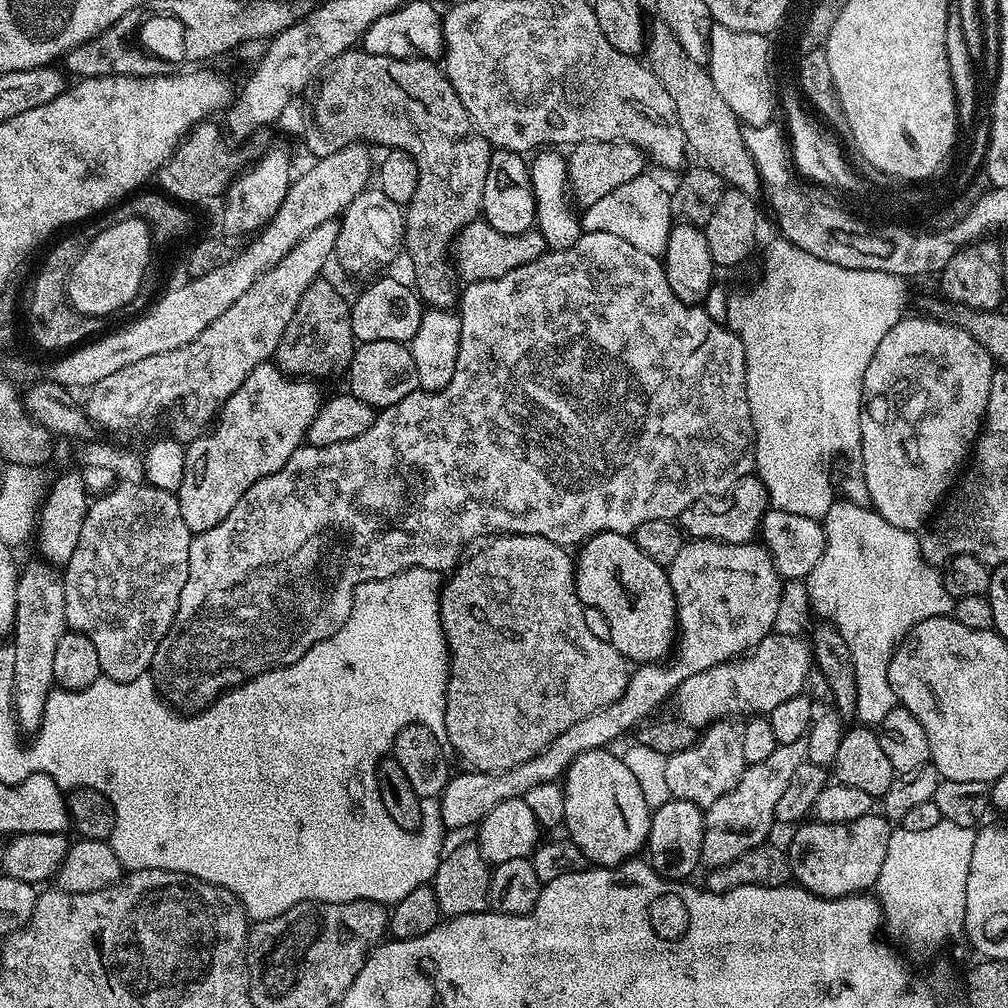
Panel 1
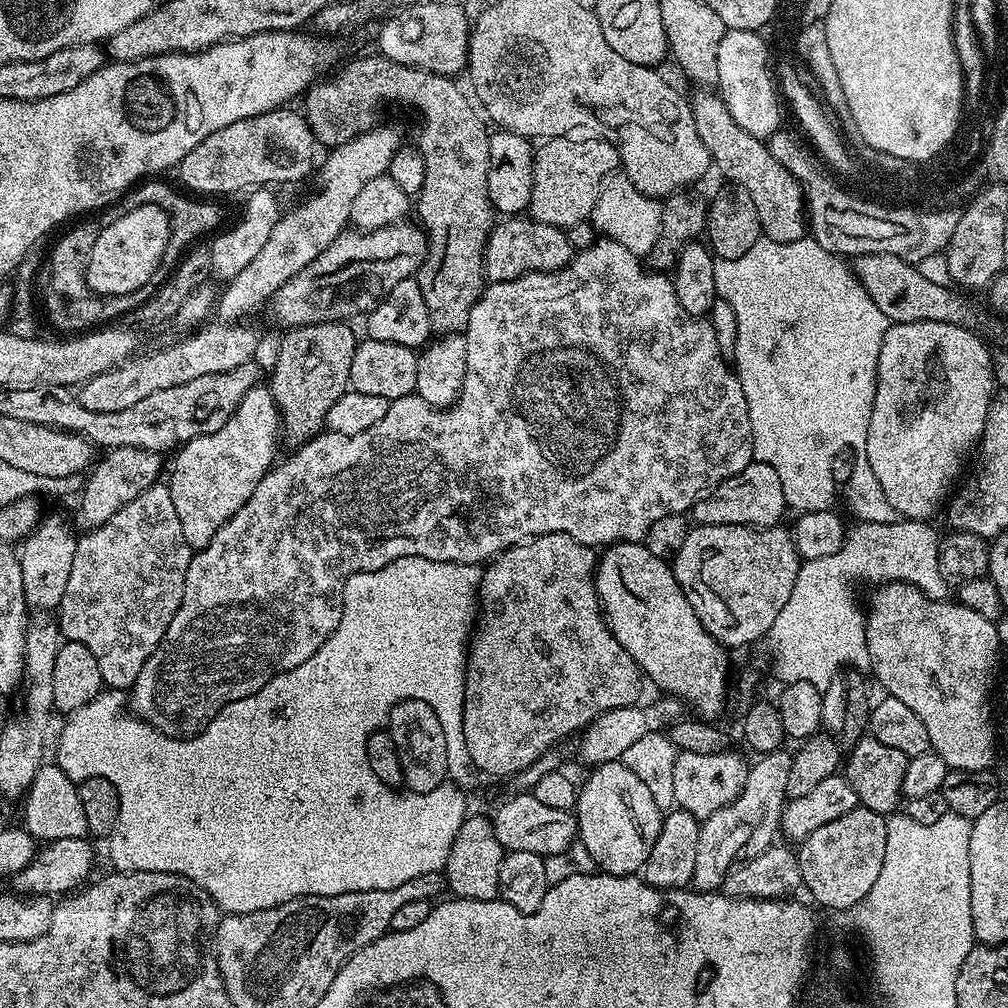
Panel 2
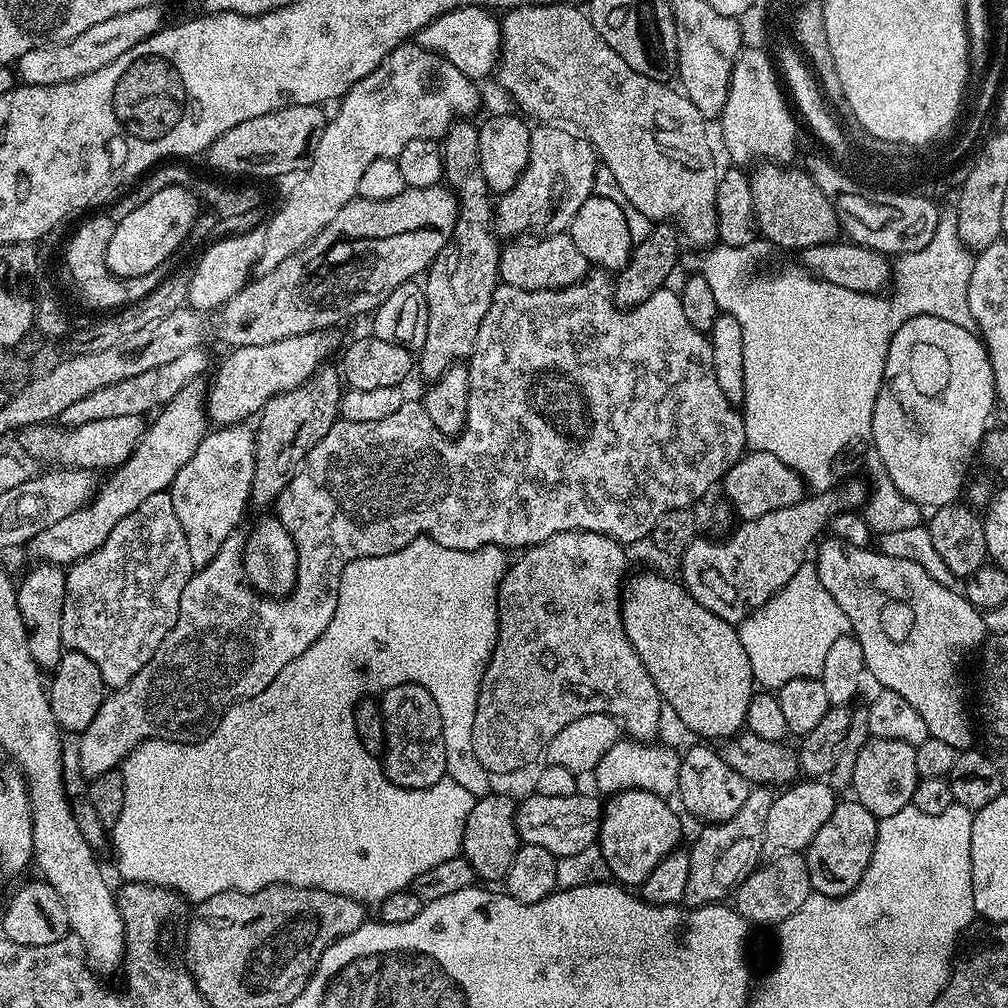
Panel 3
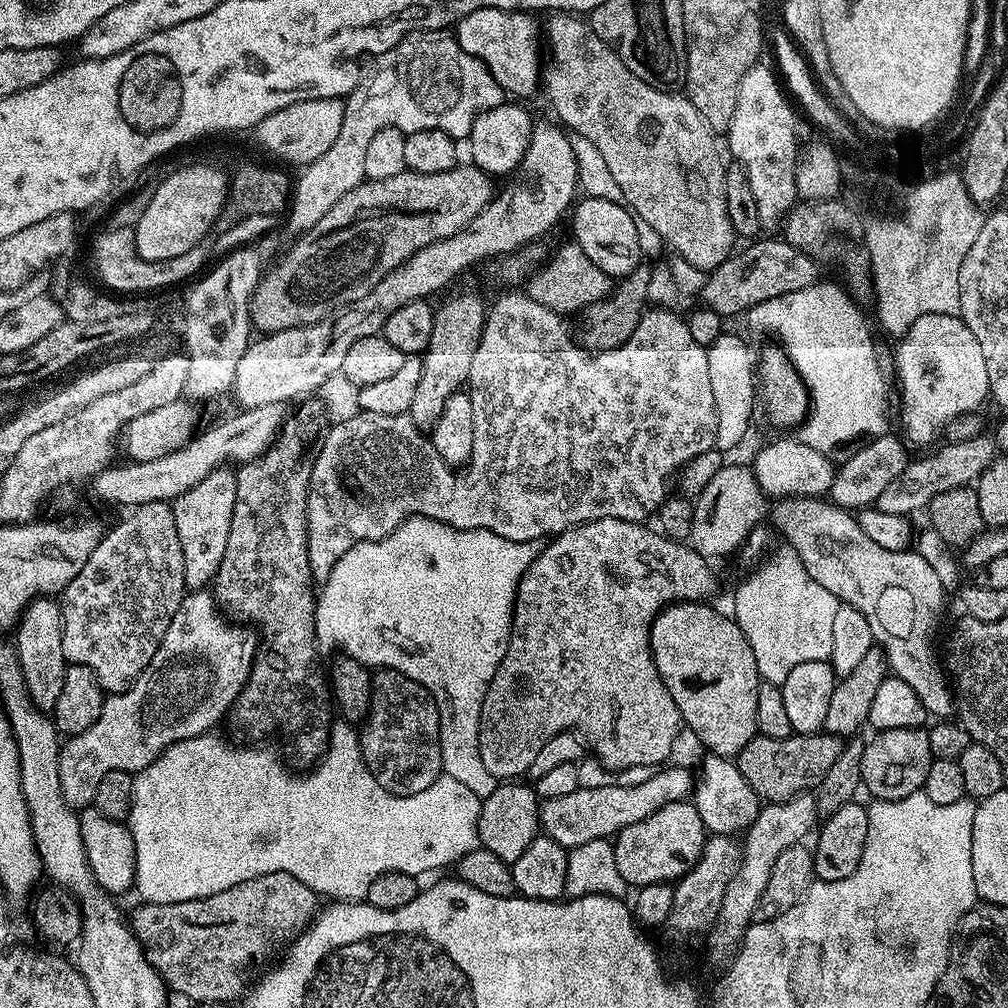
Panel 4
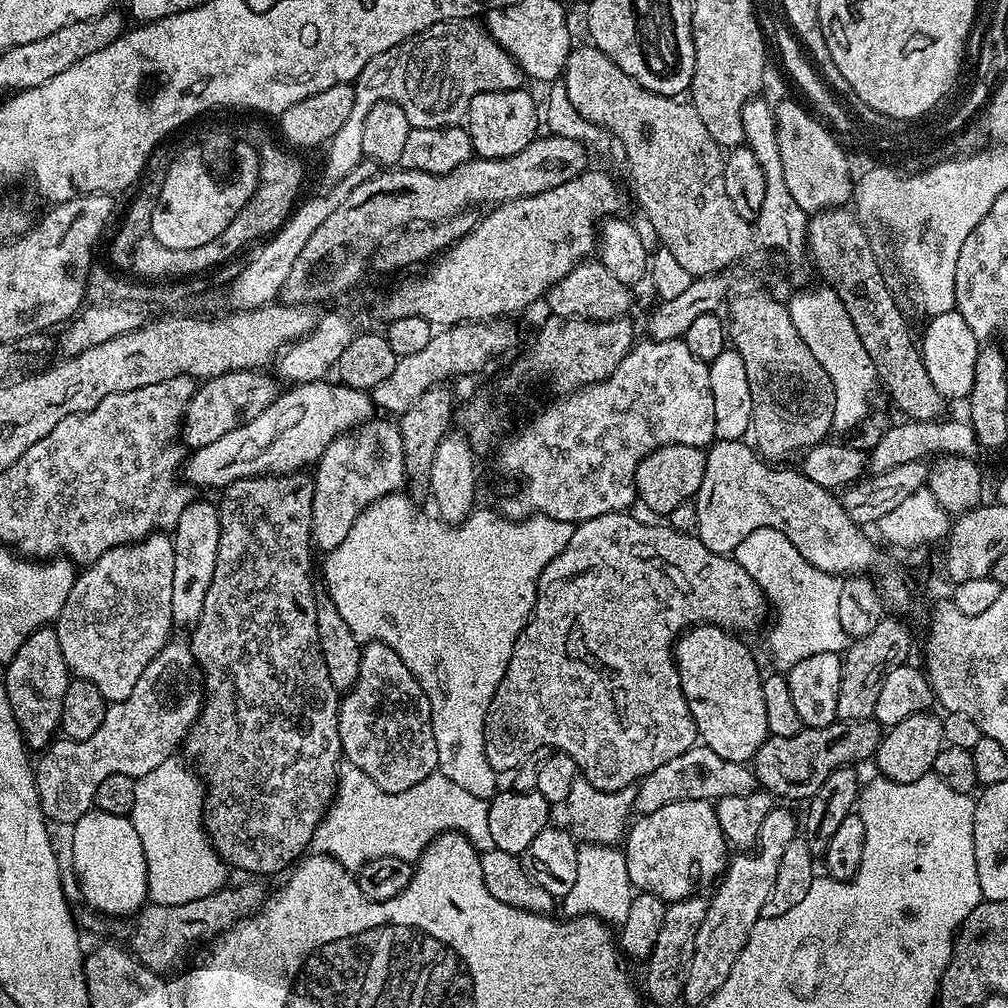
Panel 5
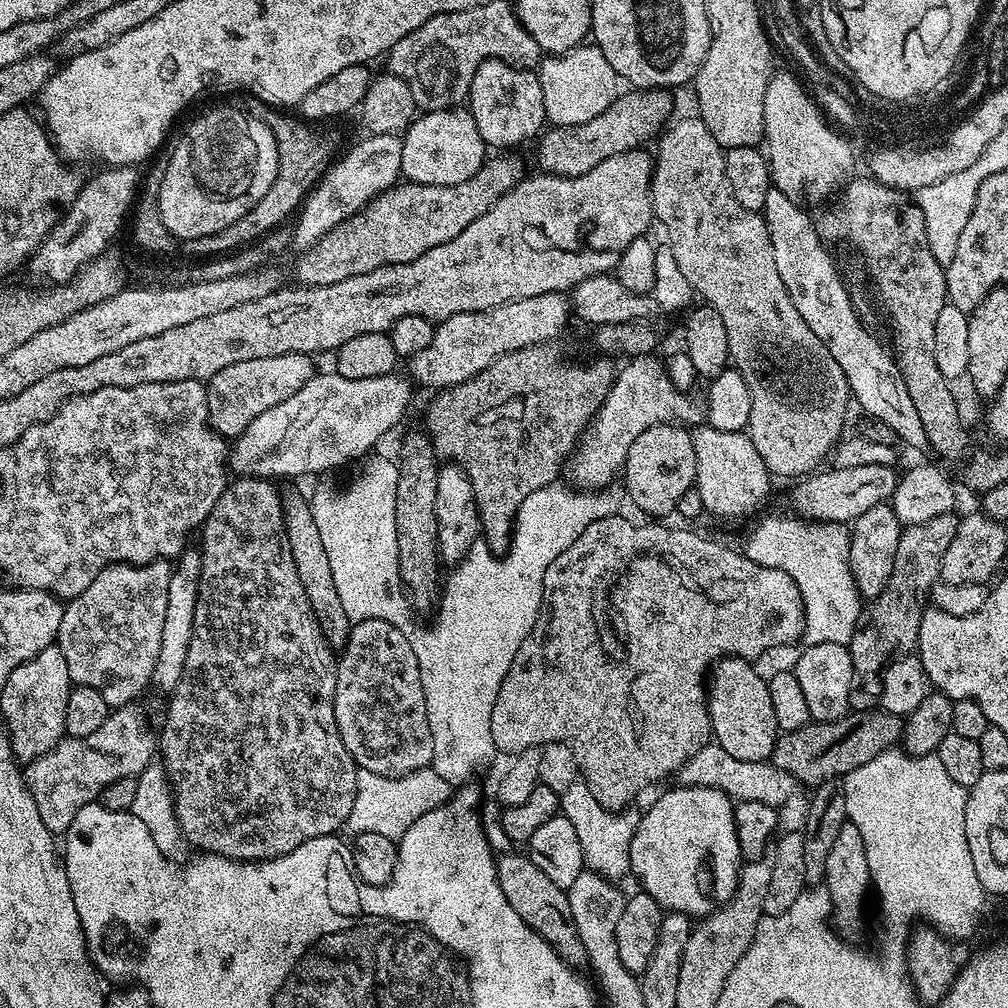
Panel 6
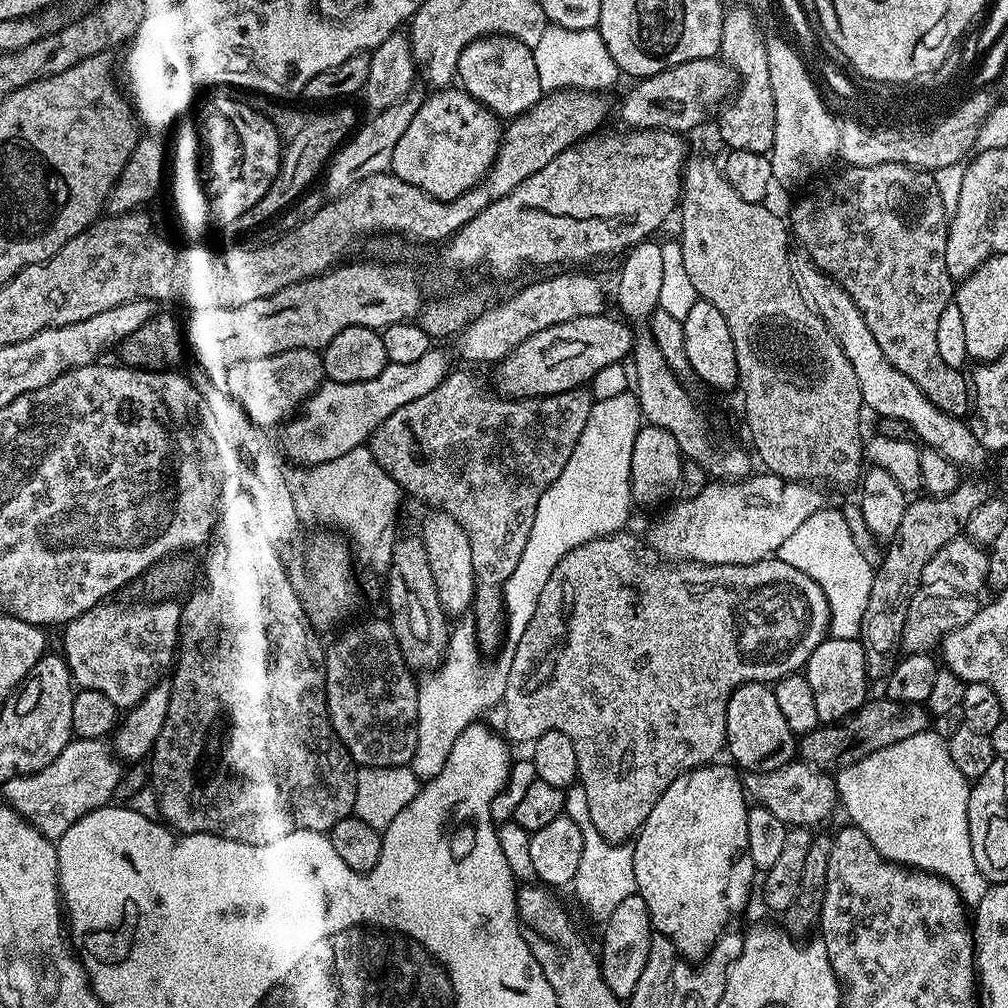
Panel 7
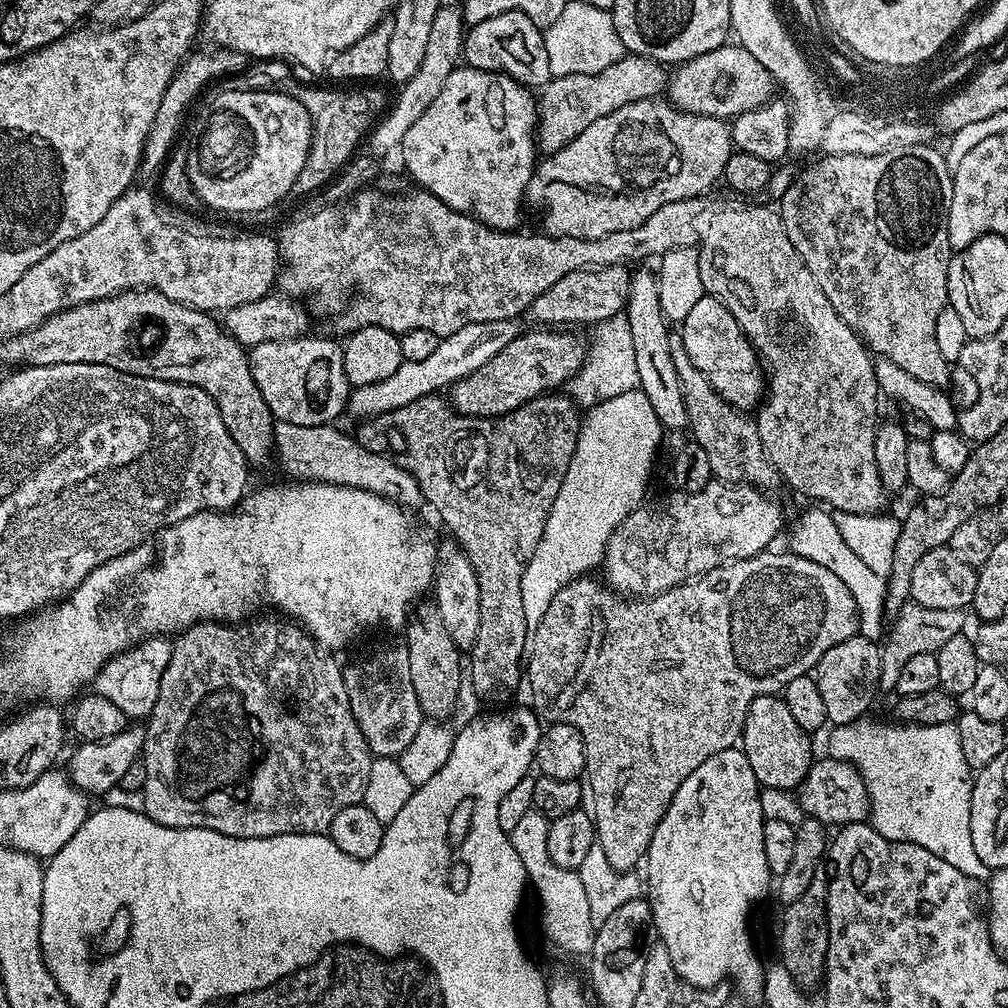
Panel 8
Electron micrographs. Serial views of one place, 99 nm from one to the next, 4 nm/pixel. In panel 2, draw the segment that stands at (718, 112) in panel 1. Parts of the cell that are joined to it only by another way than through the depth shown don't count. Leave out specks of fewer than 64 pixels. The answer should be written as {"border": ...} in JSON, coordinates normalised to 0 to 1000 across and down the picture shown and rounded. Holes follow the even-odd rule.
{"border":[[[690,89],[690,92],[686,92],[685,102],[688,125],[704,153],[709,170],[711,167],[722,178],[719,180],[723,184],[740,188],[740,192],[744,192],[745,198],[748,199],[748,208],[752,208],[755,231],[768,240],[792,240],[799,237],[800,199],[798,197],[798,186],[791,181],[788,173],[784,173],[784,169],[780,169],[780,165],[776,165],[776,161],[772,161],[768,157],[768,153],[764,153],[761,142],[755,136],[740,133],[740,129],[736,129],[736,125],[732,125],[732,121],[728,121],[720,101],[709,90]]]}

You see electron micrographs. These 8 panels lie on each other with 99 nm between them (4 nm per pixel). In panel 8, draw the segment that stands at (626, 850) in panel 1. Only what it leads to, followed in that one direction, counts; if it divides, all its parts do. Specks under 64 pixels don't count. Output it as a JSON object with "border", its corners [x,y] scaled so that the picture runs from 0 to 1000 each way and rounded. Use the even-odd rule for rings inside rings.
{"border":[[[727,740],[708,748],[708,752],[700,752],[677,780],[669,788],[657,815],[653,815],[653,823],[649,823],[649,831],[645,831],[645,839],[641,850],[643,857],[643,871],[641,870],[641,892],[647,898],[647,920],[654,936],[665,942],[665,951],[669,954],[669,962],[672,969],[680,976],[688,976],[690,980],[708,980],[711,976],[719,975],[720,970],[734,979],[734,984],[738,988],[753,989],[758,982],[759,957],[754,957],[754,948],[750,945],[750,940],[746,938],[746,925],[742,922],[742,912],[746,909],[746,900],[757,891],[763,888],[768,877],[768,870],[764,859],[760,859],[760,842],[756,839],[756,819],[760,813],[758,798],[754,795],[756,783],[754,777],[748,772],[748,764],[744,764],[744,752],[733,741]]]}

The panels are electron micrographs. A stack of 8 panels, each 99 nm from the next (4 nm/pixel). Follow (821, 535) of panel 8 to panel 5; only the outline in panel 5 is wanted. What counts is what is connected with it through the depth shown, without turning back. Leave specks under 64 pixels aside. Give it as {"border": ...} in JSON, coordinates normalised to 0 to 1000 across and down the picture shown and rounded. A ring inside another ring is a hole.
{"border":[[[763,524],[748,526],[748,530],[743,530],[736,538],[732,538],[728,554],[758,587],[758,593],[762,596],[768,611],[770,607],[770,616],[762,627],[762,647],[766,650],[767,657],[774,662],[771,664],[781,665],[786,660],[796,657],[796,653],[804,653],[804,649],[836,648],[841,632],[831,611],[832,589],[827,585],[831,579],[830,572],[812,565],[807,560],[800,558],[800,554],[792,550],[788,538],[784,538],[780,530]]]}

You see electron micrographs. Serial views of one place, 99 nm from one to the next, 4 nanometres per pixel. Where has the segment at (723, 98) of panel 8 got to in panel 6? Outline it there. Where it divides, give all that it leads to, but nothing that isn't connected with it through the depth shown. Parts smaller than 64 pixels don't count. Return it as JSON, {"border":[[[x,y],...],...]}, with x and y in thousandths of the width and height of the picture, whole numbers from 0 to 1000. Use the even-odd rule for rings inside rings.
{"border":[[[658,87],[623,89],[620,95],[619,92],[612,94],[611,100],[601,109],[597,109],[593,117],[585,117],[585,121],[561,127],[545,126],[535,136],[536,144],[532,147],[535,170],[549,175],[576,175],[589,169],[593,161],[609,153],[617,153],[642,144],[642,139],[650,140],[668,114],[667,95],[666,90]]]}

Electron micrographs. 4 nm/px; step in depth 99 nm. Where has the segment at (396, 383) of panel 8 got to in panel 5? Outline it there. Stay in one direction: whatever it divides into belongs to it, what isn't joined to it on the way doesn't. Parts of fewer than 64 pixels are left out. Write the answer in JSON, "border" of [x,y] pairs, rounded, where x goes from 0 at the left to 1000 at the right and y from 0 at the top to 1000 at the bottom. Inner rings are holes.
{"border":[[[313,377],[310,381],[287,384],[287,389],[279,388],[256,415],[248,415],[248,419],[228,427],[228,431],[220,431],[208,442],[193,445],[182,461],[182,475],[195,485],[221,486],[249,472],[297,468],[313,461],[327,438],[365,420],[371,413],[371,402],[364,388],[345,385],[336,379],[325,380]]]}

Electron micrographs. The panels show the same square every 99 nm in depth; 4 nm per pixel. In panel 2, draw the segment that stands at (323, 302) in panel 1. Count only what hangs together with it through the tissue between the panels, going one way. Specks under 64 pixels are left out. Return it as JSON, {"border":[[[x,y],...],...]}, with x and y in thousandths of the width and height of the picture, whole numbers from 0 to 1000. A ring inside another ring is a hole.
{"border":[[[324,317],[323,319],[315,319],[314,321],[301,321],[295,325],[285,326],[281,330],[282,334],[278,337],[278,346],[274,349],[274,362],[270,365],[270,378],[268,378],[268,384],[270,387],[270,394],[272,399],[276,403],[278,408],[278,419],[280,422],[280,437],[287,440],[287,445],[293,446],[298,443],[299,440],[310,436],[312,433],[317,432],[321,425],[321,416],[323,411],[327,411],[327,403],[331,403],[331,399],[335,399],[335,395],[339,395],[341,389],[346,388],[347,385],[347,362],[351,360],[351,347],[355,340],[355,333],[349,330],[350,322],[345,319],[338,319],[335,317]]]}

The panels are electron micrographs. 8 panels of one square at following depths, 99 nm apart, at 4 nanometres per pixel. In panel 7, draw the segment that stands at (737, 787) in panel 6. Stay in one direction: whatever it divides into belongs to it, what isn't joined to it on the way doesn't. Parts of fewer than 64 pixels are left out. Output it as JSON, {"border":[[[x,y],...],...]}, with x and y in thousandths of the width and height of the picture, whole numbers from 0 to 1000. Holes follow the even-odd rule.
{"border":[[[787,756],[763,766],[743,766],[737,776],[739,787],[753,801],[764,804],[764,808],[776,812],[776,815],[783,819],[813,817],[831,802],[828,773],[797,756]]]}

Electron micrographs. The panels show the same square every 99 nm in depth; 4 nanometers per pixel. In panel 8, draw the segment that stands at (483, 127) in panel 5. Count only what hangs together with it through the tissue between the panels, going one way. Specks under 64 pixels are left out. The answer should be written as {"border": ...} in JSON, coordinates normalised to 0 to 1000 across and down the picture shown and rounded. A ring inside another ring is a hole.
{"border":[[[517,12],[490,14],[490,18],[482,18],[482,22],[467,25],[460,37],[458,60],[465,67],[498,71],[529,89],[543,83],[549,76],[540,45],[540,33]]]}

